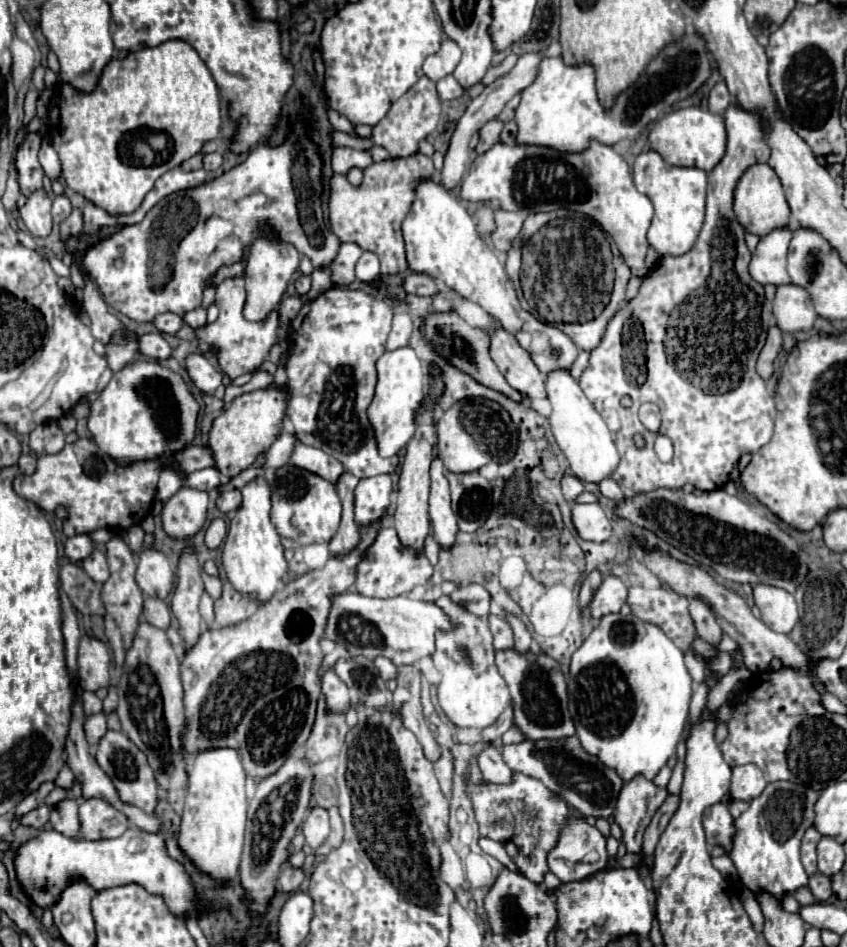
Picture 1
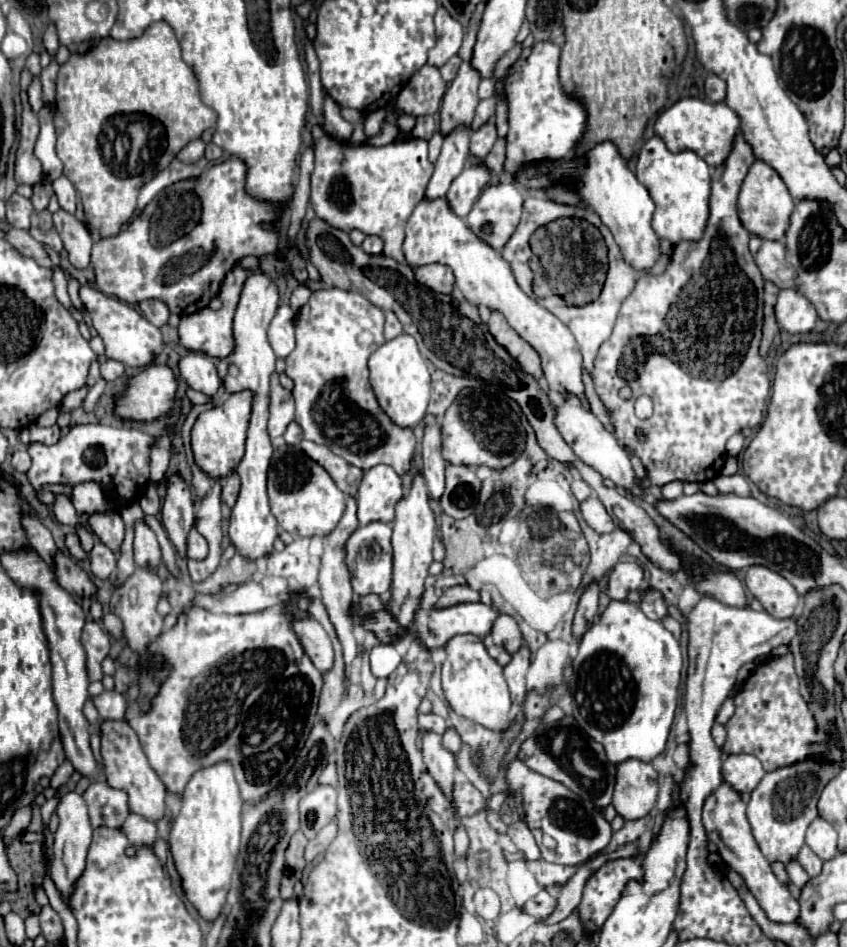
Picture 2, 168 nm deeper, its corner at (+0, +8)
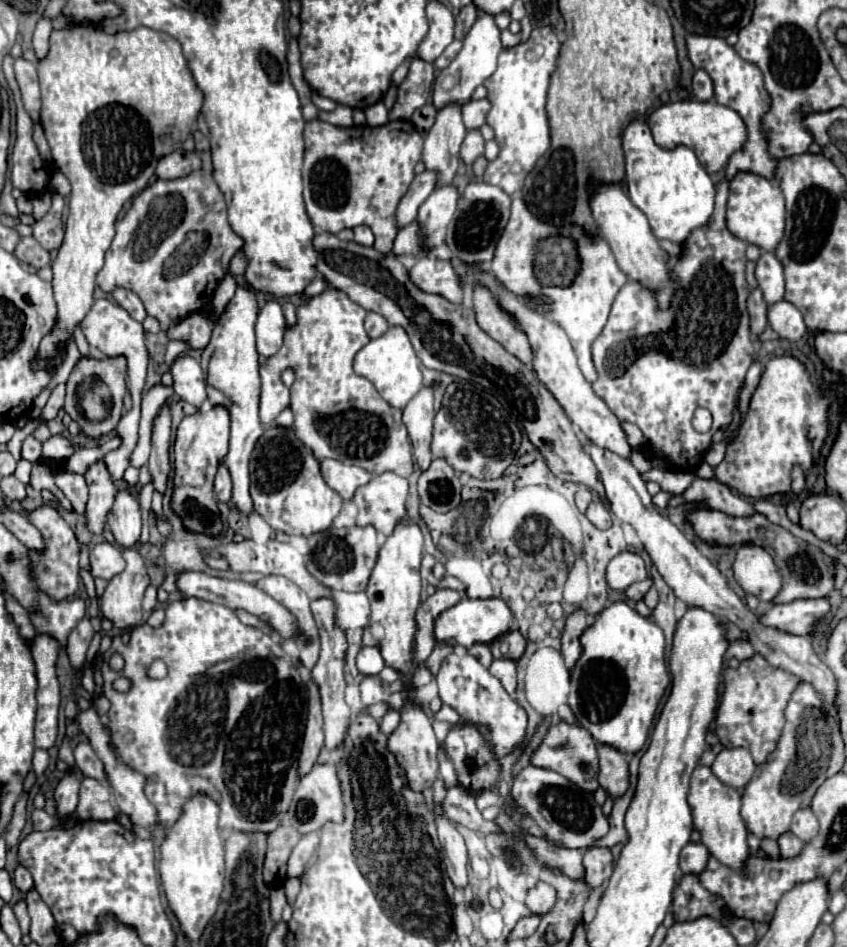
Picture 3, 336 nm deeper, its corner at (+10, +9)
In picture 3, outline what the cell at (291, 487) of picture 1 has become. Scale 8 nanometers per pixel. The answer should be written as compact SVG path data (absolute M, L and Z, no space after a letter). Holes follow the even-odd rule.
M279 426L267 428L253 450L251 498L255 512L263 516L273 530L301 536L327 530L343 506L341 496L325 484L319 472L319 460L313 452L293 436L293 428Z

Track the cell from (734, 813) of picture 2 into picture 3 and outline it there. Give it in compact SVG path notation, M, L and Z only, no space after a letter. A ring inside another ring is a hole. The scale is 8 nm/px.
M697 766L691 776L689 790L689 806L693 814L693 828L701 834L701 842L707 846L711 856L715 856L721 864L731 870L745 874L745 862L751 856L747 846L747 828L739 814L741 794L735 788L723 784L707 766Z

